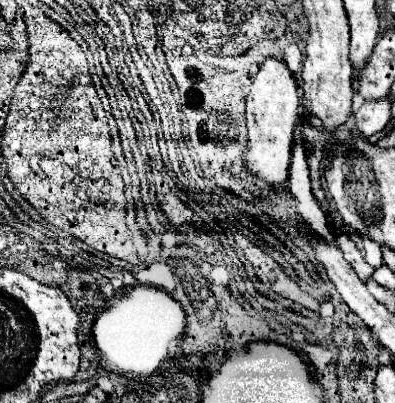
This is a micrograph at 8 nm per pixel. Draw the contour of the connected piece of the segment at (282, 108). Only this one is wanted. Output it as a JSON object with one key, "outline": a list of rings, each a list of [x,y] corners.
{"outline":[[[268,56],[260,66],[260,72],[252,80],[252,90],[246,96],[246,126],[248,126],[248,152],[244,156],[250,172],[274,186],[282,186],[288,178],[290,142],[294,140],[294,128],[298,120],[298,82],[288,70],[284,60]]]}

